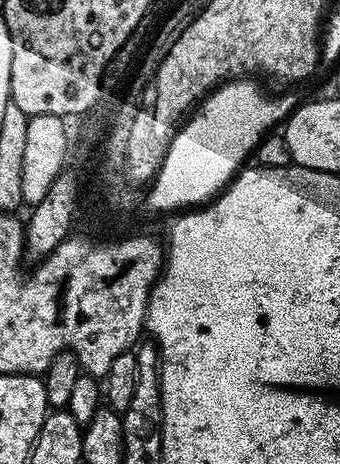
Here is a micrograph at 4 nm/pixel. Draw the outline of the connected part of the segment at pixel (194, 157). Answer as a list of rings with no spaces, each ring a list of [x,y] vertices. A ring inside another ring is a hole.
[[[246,78],[232,80],[209,93],[197,109],[198,114],[194,118],[189,117],[177,129],[178,134],[169,139],[168,150],[146,198],[146,206],[150,211],[192,208],[213,199],[229,185],[246,162],[246,156],[253,153],[259,141],[273,129],[271,127],[278,121],[281,123],[293,111],[295,100],[288,96],[266,96],[254,83],[248,81]]]

